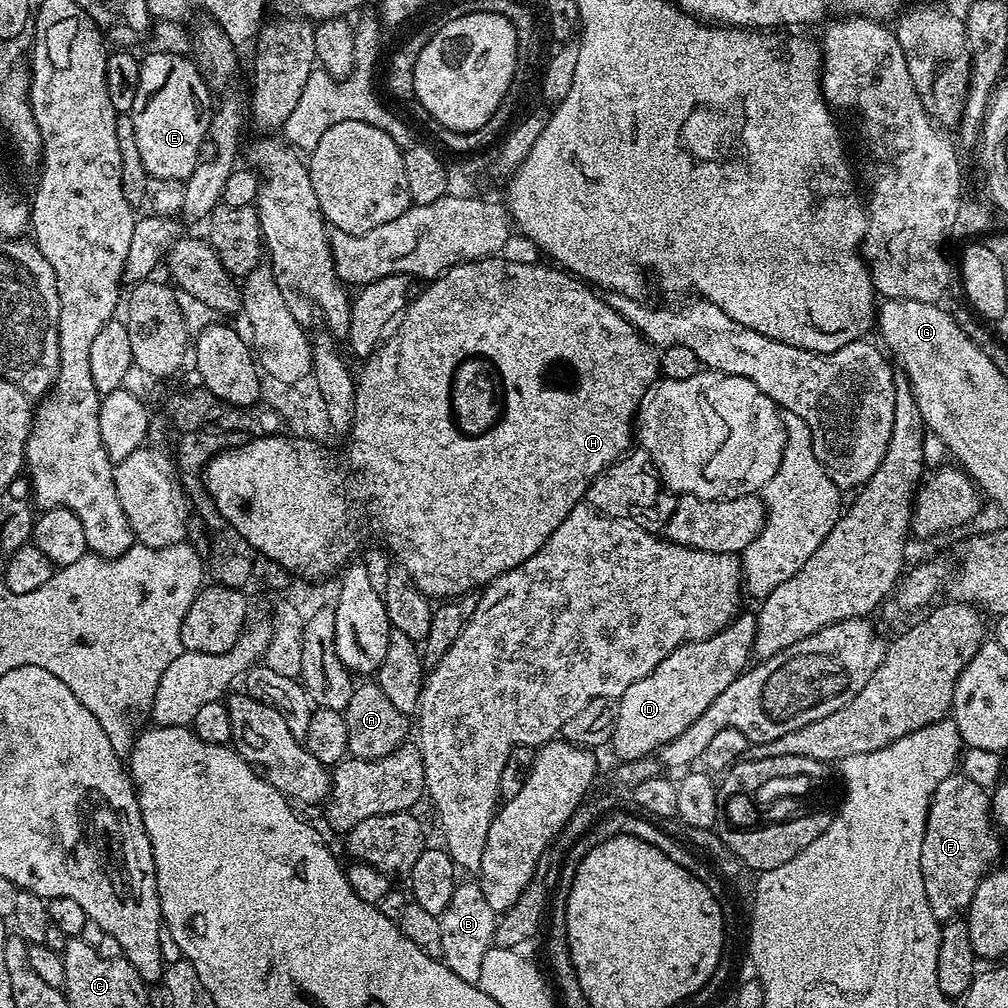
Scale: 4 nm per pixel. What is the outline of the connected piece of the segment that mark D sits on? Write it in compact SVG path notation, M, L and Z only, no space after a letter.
M752 614L744 615L737 615L736 619L731 620L721 632L715 632L704 640L689 640L679 644L656 669L646 674L646 678L634 682L630 690L626 690L618 697L616 725L610 748L620 755L621 761L641 760L644 756L653 755L662 745L670 742L670 738L678 738L678 734L682 734L682 730L686 730L686 726L690 726L694 718L699 718L702 710L706 710L706 706L710 706L714 698L718 698L718 694L722 694L722 690L726 690L726 686L730 686L730 682L738 679L741 672L749 667L757 617Z

